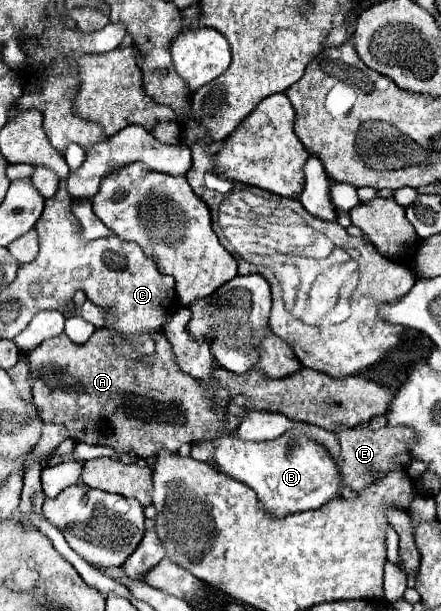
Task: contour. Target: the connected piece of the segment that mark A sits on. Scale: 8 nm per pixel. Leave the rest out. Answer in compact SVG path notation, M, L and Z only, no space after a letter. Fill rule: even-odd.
M96 330L82 346L70 342L66 334L60 334L28 350L26 360L30 368L32 396L42 418L46 422L64 424L68 428L68 436L76 442L104 444L116 452L134 454L138 458L154 456L158 448L178 452L182 444L214 440L222 422L218 420L218 412L214 412L214 404L210 404L210 396L202 392L202 384L198 384L198 380L178 368L172 344L166 340L164 332L158 332L154 342L156 352L150 356L138 356L136 360L122 356L120 348L112 344L110 330Z

